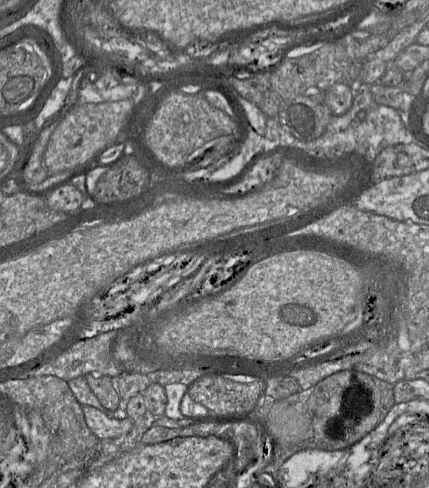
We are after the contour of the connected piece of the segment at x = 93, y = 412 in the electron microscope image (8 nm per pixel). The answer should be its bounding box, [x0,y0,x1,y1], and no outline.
[82,405,133,440]

